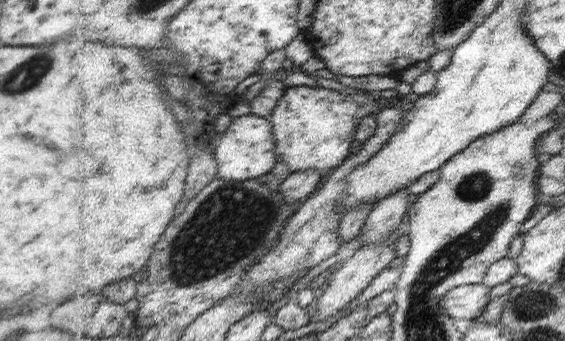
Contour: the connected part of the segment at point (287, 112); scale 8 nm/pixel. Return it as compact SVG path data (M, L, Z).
M308 85L288 87L271 117L278 138L278 154L290 164L292 173L314 168L330 174L353 154L352 143L357 139L360 122L376 109L378 101L366 90L347 94Z

